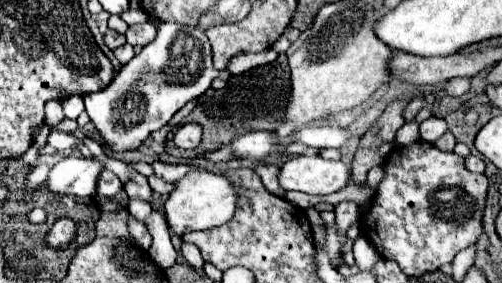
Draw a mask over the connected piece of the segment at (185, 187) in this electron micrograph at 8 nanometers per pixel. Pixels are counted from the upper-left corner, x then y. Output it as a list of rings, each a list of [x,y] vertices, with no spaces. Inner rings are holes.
[[[193,171],[177,181],[177,189],[165,201],[165,219],[167,225],[181,237],[191,231],[213,229],[227,223],[233,217],[237,205],[237,193],[233,183],[225,173],[215,171]]]

